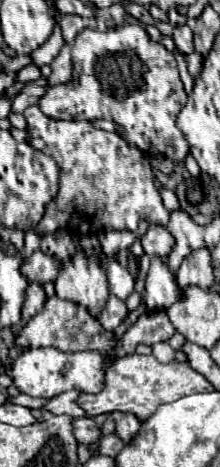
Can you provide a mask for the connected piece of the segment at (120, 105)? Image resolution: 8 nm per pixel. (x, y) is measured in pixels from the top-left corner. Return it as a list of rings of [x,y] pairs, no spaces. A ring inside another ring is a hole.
[[[123,24],[107,32],[89,28],[81,30],[73,44],[73,80],[67,84],[51,86],[37,100],[41,112],[55,120],[95,120],[95,118],[111,120],[123,128],[125,142],[137,146],[145,154],[153,156],[165,154],[173,162],[183,162],[185,156],[189,154],[189,144],[181,134],[181,130],[175,126],[175,114],[185,104],[187,104],[187,92],[183,90],[183,82],[179,78],[173,54],[161,42],[153,42],[145,32],[145,28],[141,28],[139,24]],[[113,86],[121,86],[121,96],[117,96],[117,90],[113,90]]]

